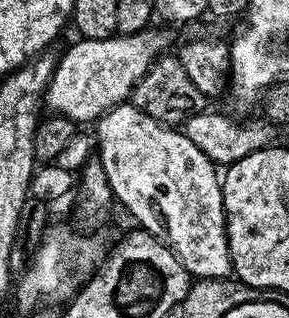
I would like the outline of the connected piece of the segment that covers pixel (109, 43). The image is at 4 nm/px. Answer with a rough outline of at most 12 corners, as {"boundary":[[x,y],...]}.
{"boundary":[[173,36],[74,39],[56,61],[43,104],[96,122],[133,87]]}

